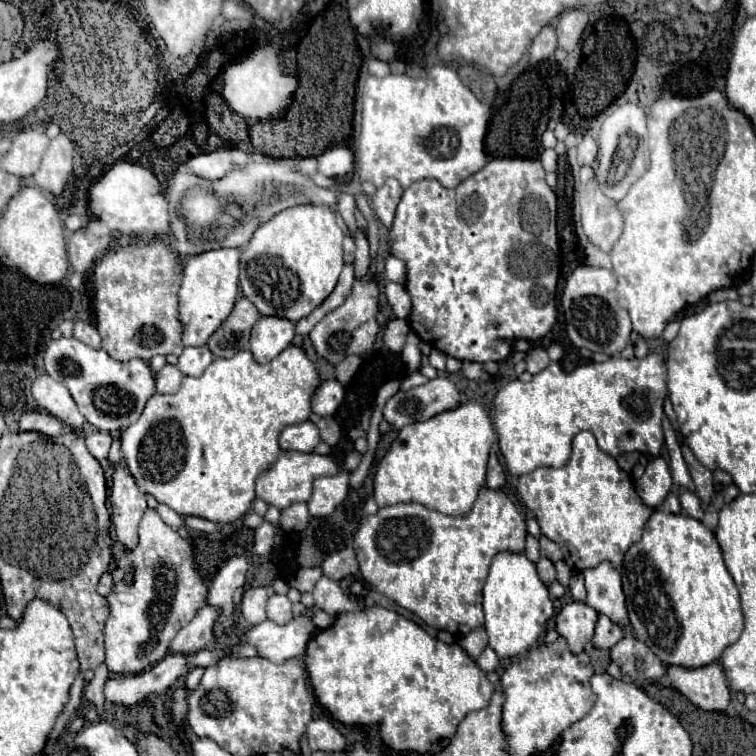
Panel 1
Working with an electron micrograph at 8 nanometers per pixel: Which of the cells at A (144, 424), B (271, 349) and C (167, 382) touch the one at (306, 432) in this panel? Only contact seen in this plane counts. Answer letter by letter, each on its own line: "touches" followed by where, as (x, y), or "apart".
A: touches (287, 426)
B: apart
C: apart

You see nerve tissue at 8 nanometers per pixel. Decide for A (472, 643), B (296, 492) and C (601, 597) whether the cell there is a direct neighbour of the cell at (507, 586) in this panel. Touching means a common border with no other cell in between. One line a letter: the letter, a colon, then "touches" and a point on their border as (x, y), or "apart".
A: touches (486, 635)
B: apart
C: apart

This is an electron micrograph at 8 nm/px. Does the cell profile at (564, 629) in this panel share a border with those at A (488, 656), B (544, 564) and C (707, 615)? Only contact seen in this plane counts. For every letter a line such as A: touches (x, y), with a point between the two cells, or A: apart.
A: apart
B: apart
C: apart

